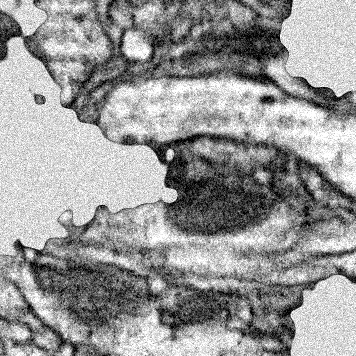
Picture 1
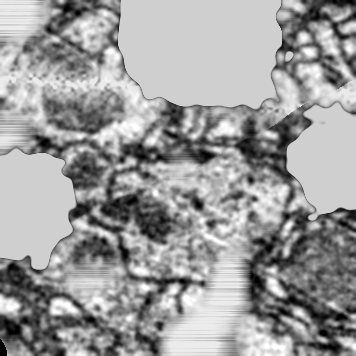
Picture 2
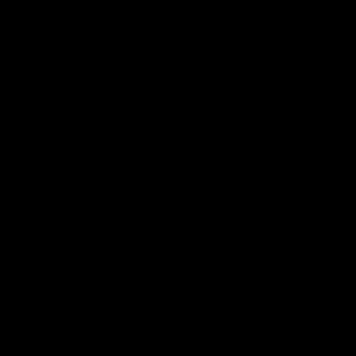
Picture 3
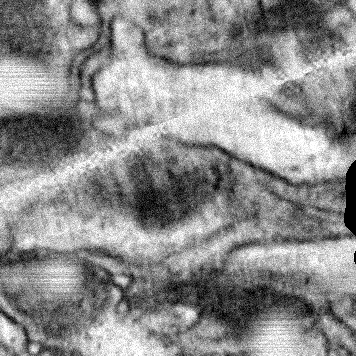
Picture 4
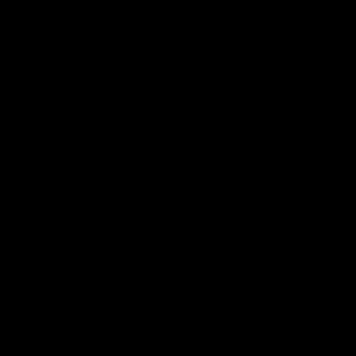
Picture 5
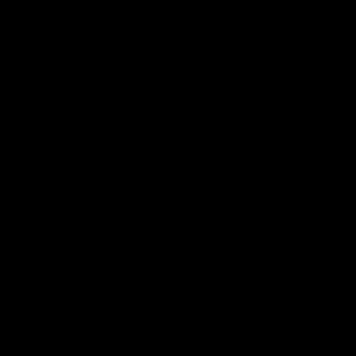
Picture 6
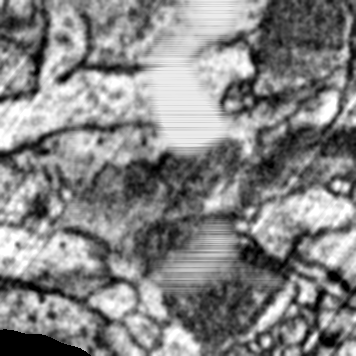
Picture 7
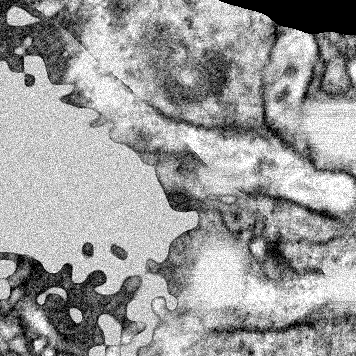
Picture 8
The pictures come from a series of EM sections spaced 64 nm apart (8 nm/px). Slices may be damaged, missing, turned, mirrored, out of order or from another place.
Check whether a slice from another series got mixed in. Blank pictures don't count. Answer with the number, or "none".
2

